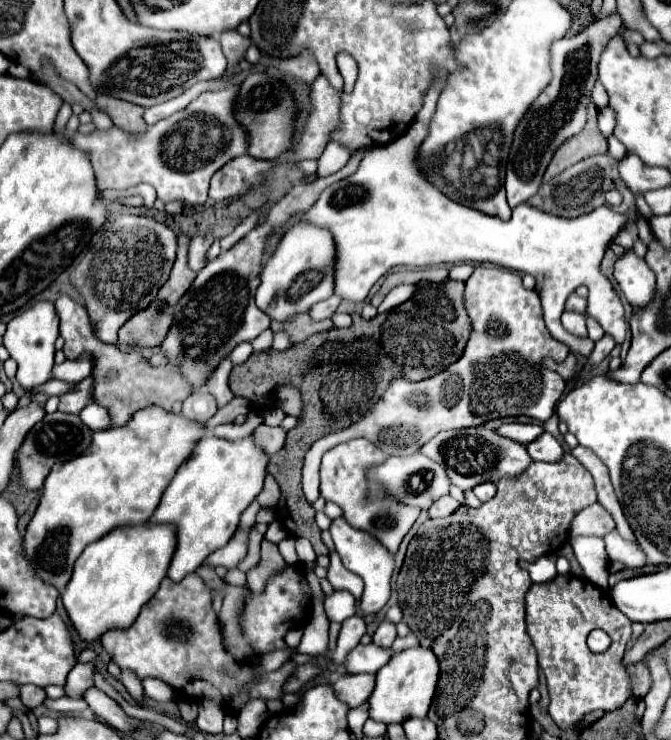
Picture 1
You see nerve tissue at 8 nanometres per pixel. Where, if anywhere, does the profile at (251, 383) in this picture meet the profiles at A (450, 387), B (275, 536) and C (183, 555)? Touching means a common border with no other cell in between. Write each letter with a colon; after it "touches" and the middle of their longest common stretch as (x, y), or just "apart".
A: touches (383, 393)
B: touches (282, 526)
C: touches (269, 463)

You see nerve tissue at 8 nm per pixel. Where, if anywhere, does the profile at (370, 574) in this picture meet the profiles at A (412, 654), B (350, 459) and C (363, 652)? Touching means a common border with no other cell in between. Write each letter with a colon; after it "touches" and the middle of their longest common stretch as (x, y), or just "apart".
A: apart
B: touches (369, 532)
C: apart

